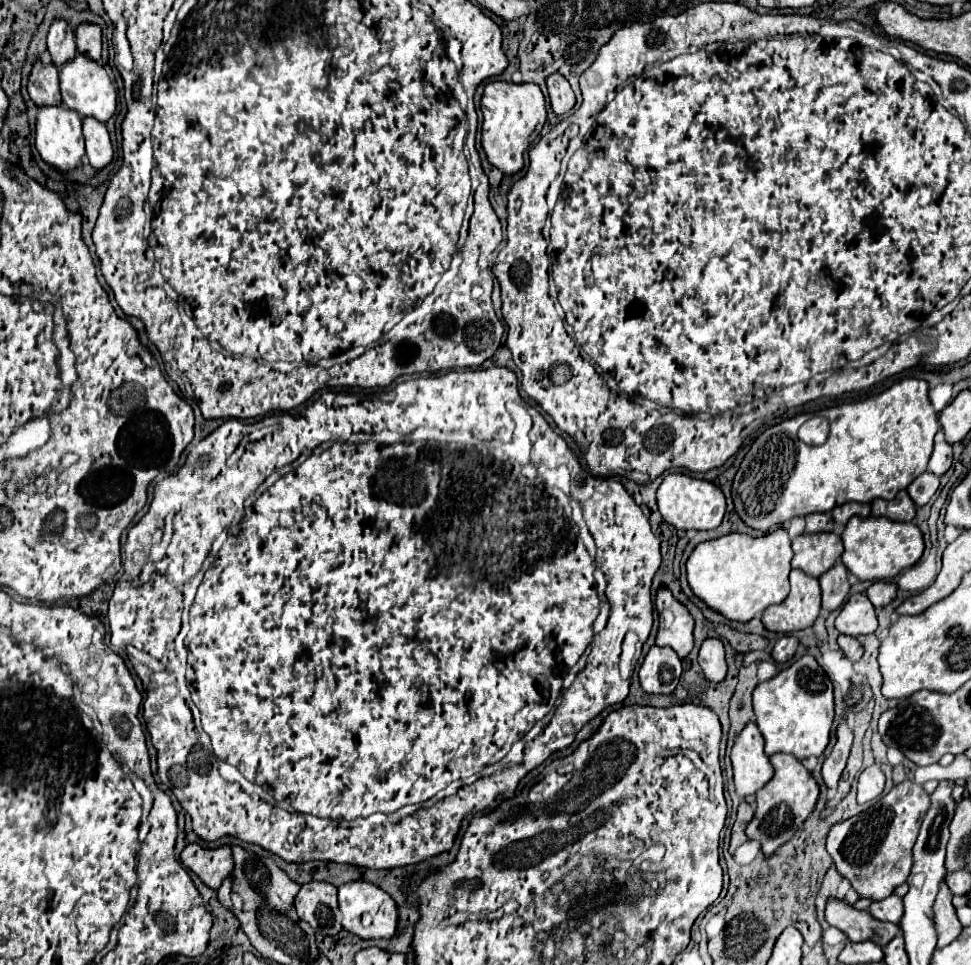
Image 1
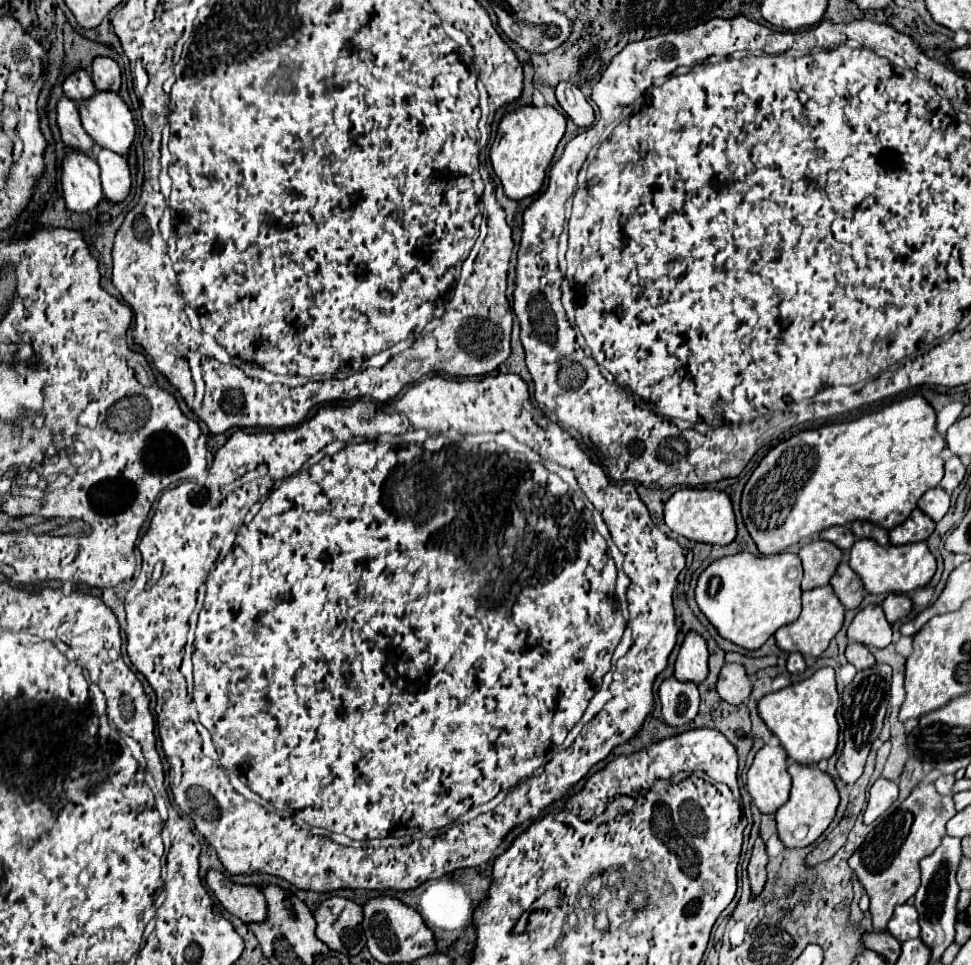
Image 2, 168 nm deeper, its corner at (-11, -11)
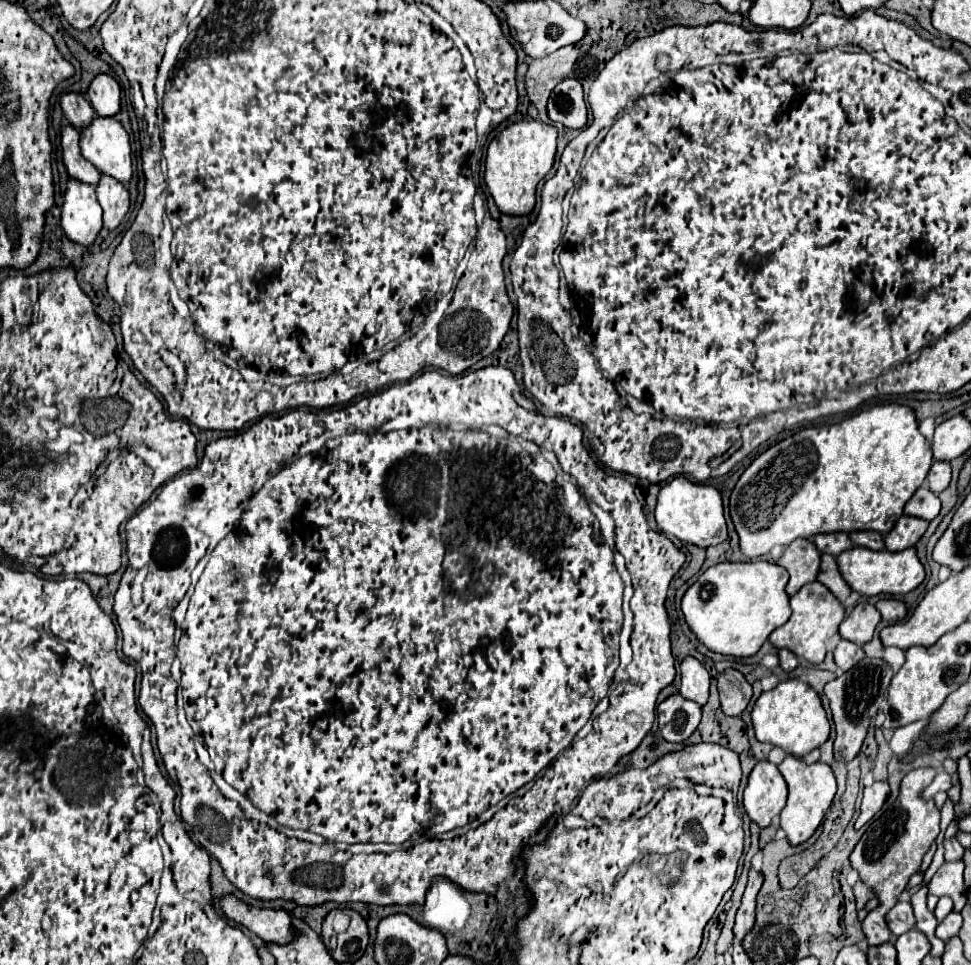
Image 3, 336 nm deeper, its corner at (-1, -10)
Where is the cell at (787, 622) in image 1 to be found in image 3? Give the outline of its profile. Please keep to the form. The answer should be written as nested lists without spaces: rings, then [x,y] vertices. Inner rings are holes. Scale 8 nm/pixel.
[[[811,582],[811,584],[805,584],[791,598],[791,608],[793,608],[791,618],[769,634],[769,642],[775,648],[793,650],[793,654],[797,654],[799,658],[803,658],[811,664],[821,664],[825,658],[825,652],[827,652],[827,640],[837,632],[839,624],[845,618],[843,604],[821,582]]]

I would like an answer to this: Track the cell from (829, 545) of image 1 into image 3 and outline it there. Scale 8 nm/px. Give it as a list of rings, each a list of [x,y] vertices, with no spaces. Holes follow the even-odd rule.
[[[797,538],[791,542],[785,550],[785,554],[777,560],[783,568],[789,572],[789,584],[787,584],[787,594],[793,596],[801,586],[813,582],[819,572],[821,564],[821,552],[817,546],[805,538]]]

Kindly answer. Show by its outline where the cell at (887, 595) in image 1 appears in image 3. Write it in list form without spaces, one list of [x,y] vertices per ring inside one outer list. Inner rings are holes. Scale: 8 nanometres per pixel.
[[[883,598],[883,600],[877,600],[875,608],[881,612],[881,618],[887,620],[887,622],[899,622],[905,618],[907,614],[907,608],[901,600],[895,600],[895,598]]]

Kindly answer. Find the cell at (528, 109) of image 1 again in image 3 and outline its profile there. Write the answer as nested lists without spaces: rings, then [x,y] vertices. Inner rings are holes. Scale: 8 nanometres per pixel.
[[[519,120],[501,130],[497,140],[489,144],[485,156],[485,184],[501,212],[521,216],[533,210],[535,188],[553,166],[557,152],[555,140],[557,128],[553,124],[545,124],[541,120]]]

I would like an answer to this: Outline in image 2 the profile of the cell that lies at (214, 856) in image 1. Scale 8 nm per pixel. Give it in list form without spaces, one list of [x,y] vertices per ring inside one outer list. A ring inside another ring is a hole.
[[[219,871],[207,873],[207,885],[221,901],[221,905],[243,923],[267,921],[267,901],[257,887],[235,885]]]

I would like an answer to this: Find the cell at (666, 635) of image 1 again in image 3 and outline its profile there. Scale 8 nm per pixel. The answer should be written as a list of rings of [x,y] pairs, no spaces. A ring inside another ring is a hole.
[[[685,656],[681,666],[681,688],[679,694],[683,698],[689,698],[697,704],[705,704],[709,698],[709,672],[703,668],[703,664],[691,656]]]

